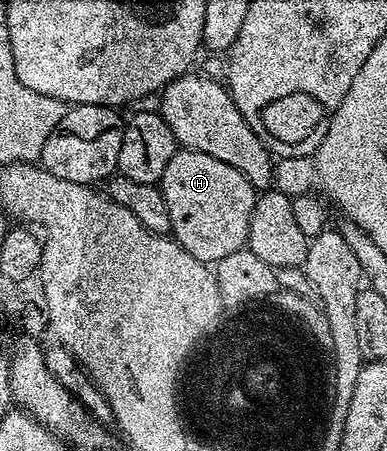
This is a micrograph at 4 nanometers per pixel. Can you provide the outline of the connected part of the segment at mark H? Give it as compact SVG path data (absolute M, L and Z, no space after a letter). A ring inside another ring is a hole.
M178 149L171 161L167 161L167 169L163 169L159 186L163 201L167 201L167 217L172 238L200 263L216 265L223 257L242 250L248 244L251 213L258 192L249 183L248 177L239 173L239 169L231 169L227 161L219 161L219 157L207 157L207 153Z

